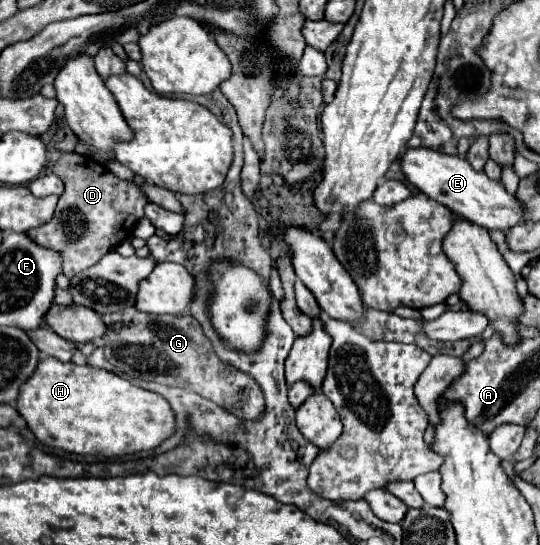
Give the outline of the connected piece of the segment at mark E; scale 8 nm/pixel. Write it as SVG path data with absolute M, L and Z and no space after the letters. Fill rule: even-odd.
M406 148L400 156L400 168L406 180L424 192L428 198L444 204L464 220L474 222L488 230L506 230L522 222L522 204L516 196L508 194L502 182L490 180L484 172L476 172L466 158L444 154L432 148Z

